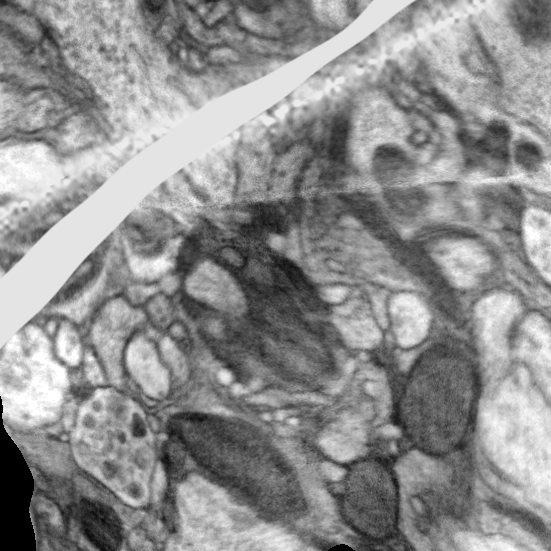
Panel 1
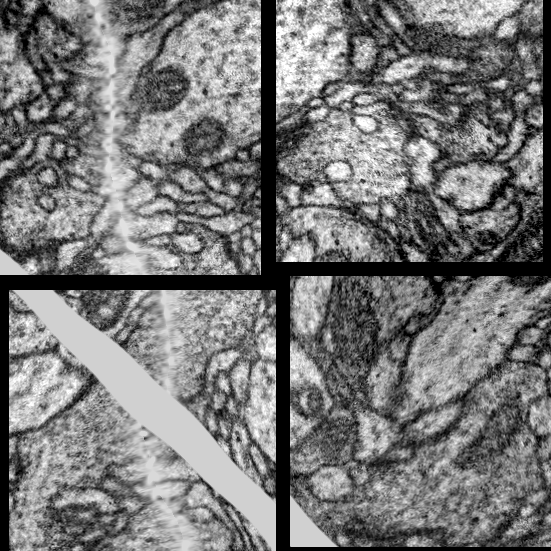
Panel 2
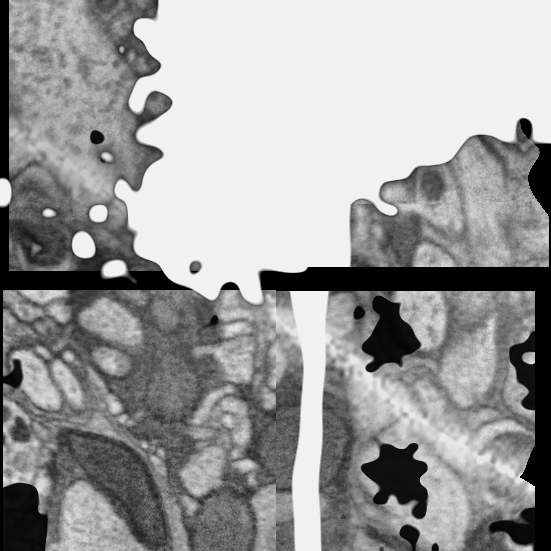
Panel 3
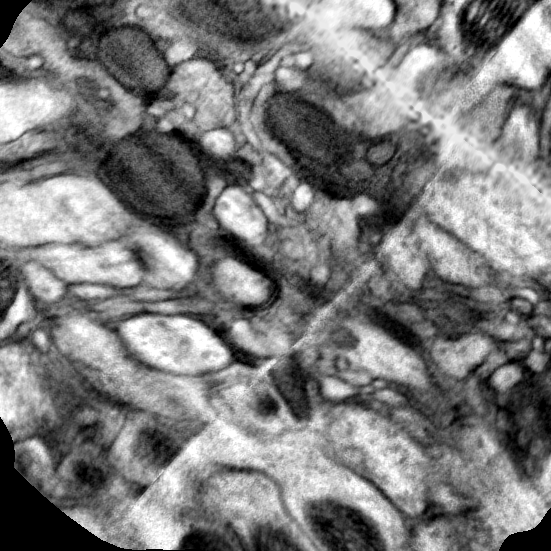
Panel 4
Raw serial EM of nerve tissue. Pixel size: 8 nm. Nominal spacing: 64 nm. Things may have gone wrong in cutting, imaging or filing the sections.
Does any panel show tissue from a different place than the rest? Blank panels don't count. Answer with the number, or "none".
2

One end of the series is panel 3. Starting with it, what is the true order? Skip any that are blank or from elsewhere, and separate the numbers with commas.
3, 1, 4

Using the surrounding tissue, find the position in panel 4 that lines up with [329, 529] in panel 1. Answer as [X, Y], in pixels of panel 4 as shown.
[141, 8]

